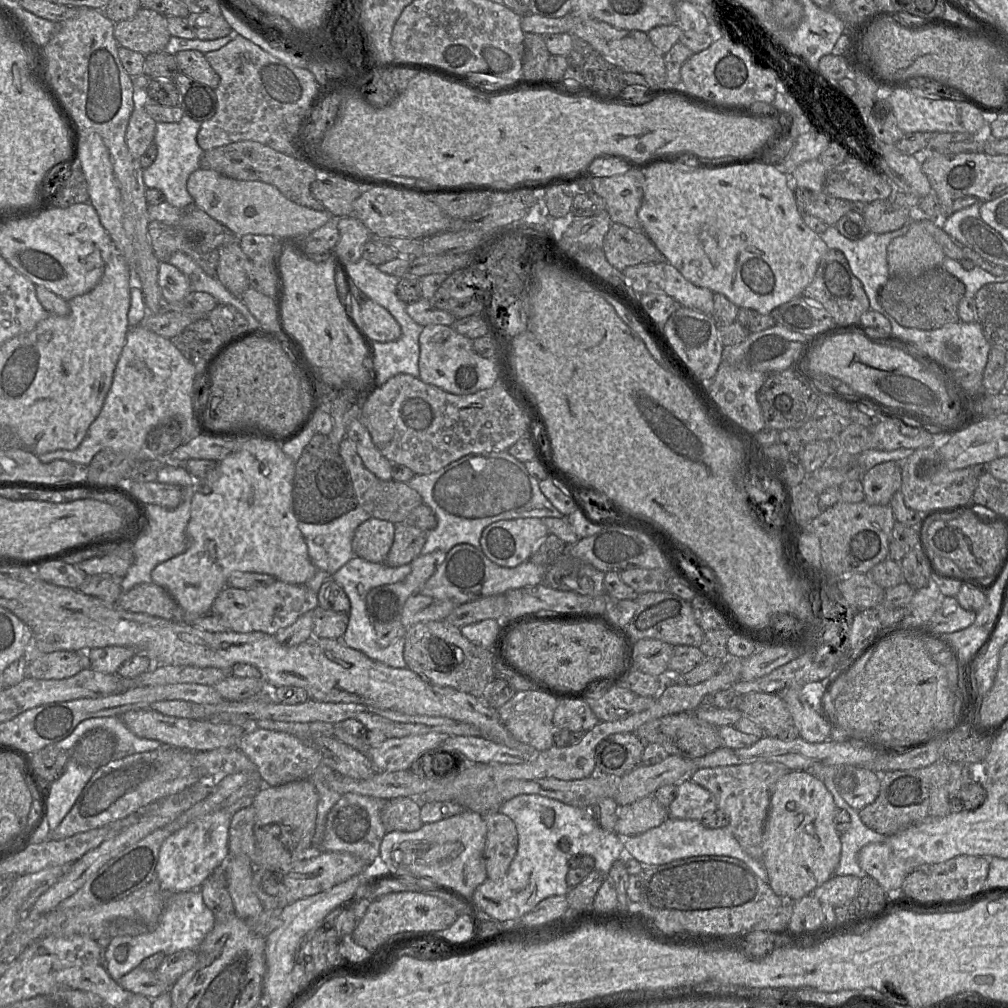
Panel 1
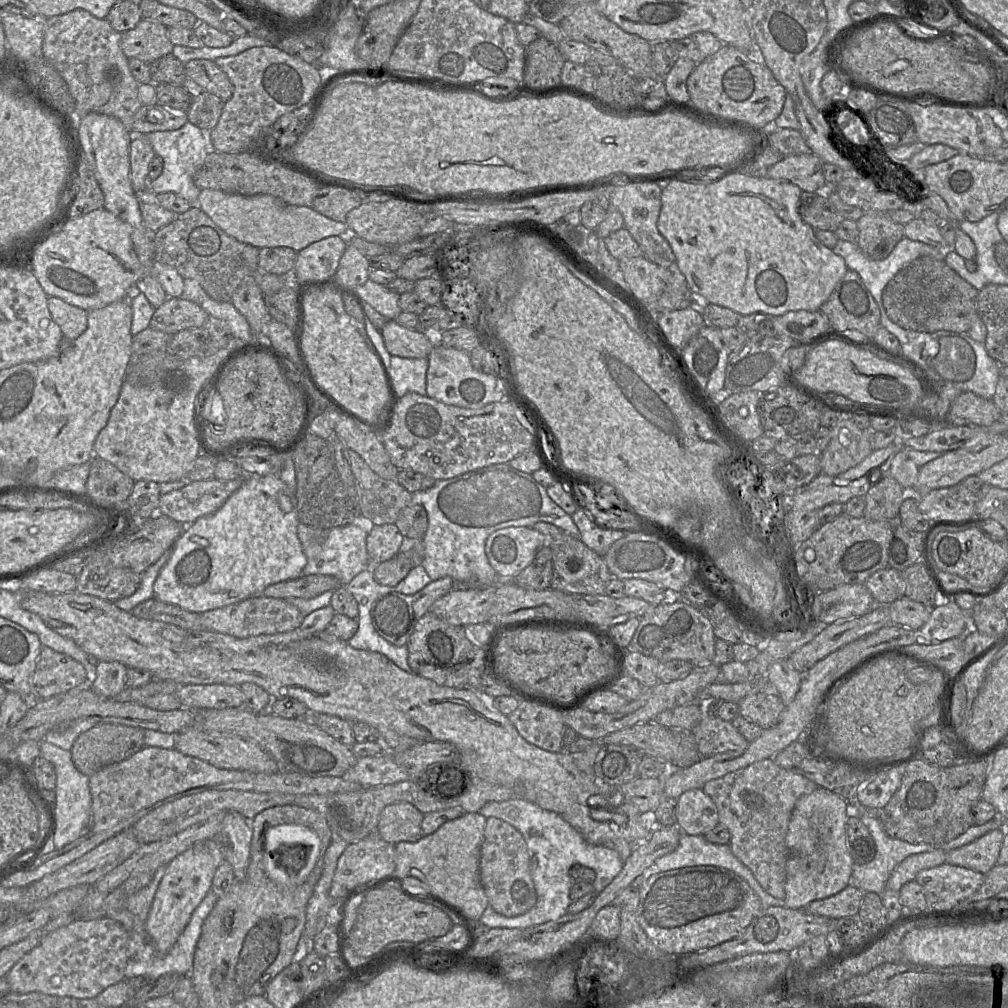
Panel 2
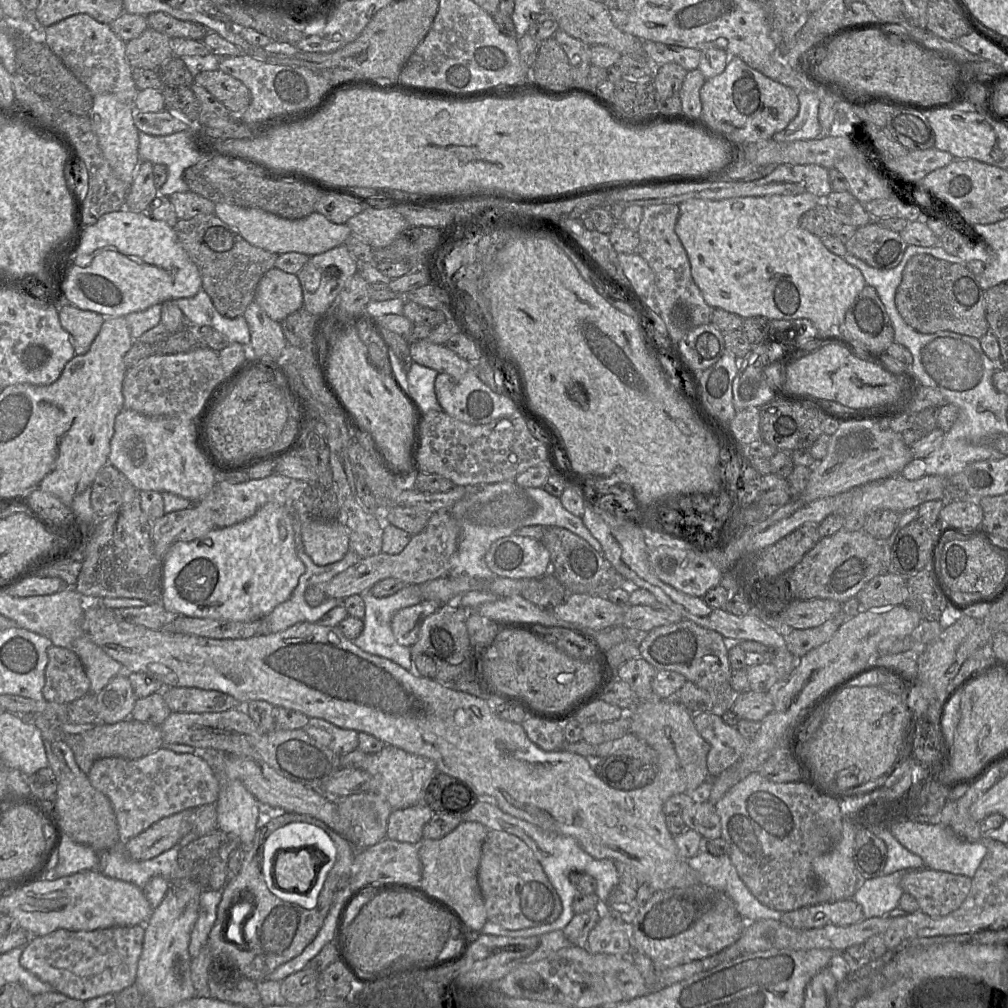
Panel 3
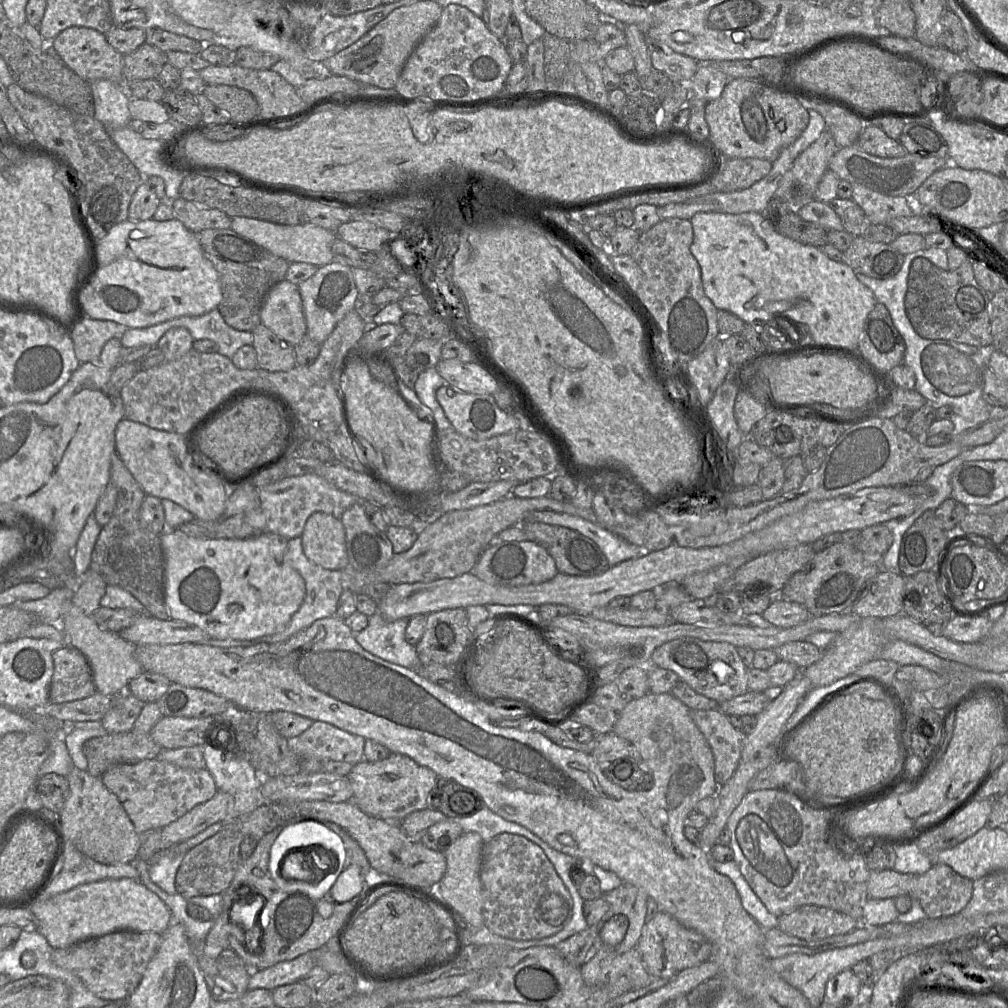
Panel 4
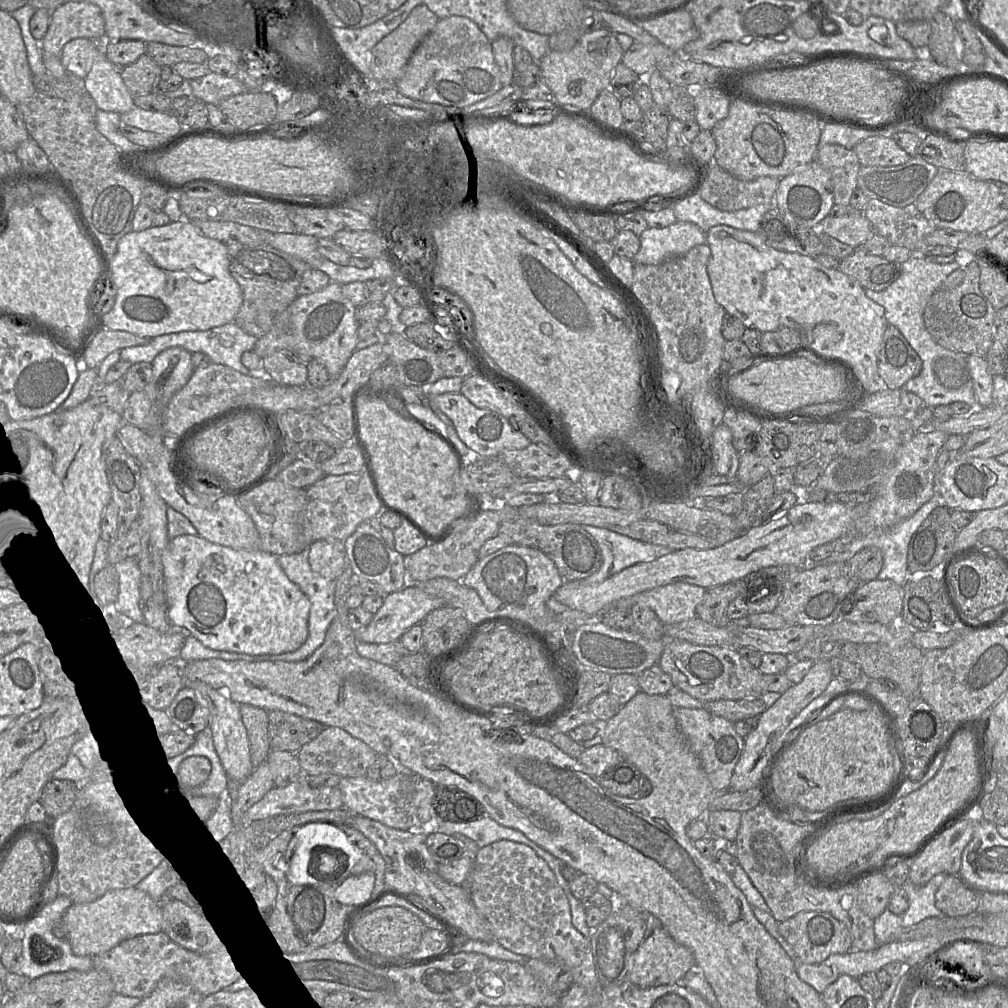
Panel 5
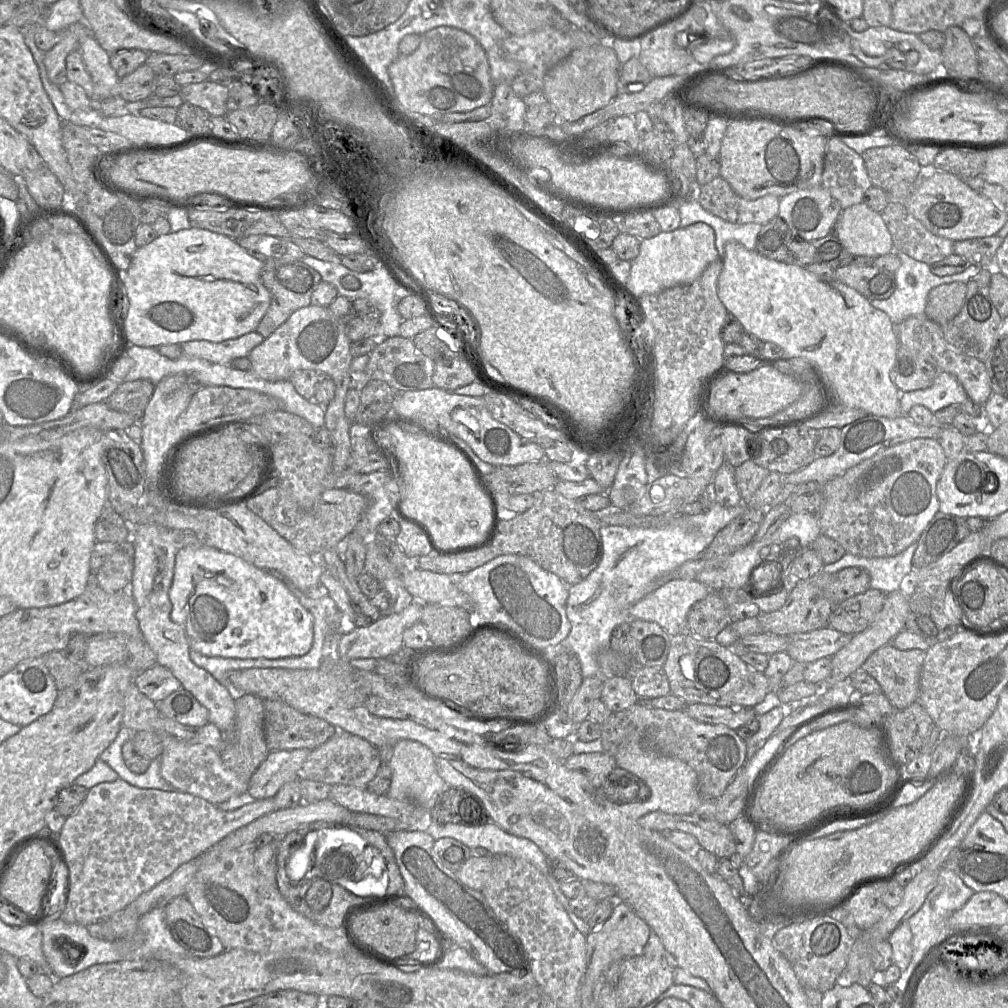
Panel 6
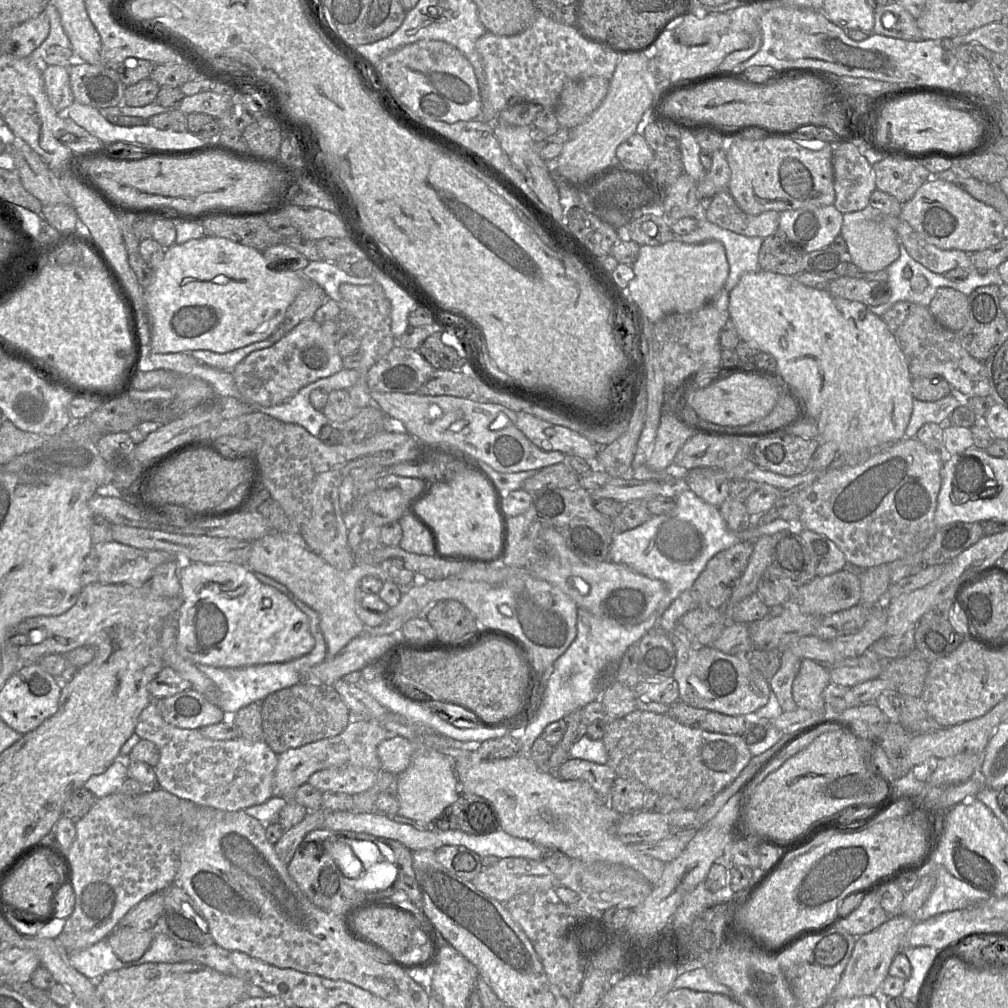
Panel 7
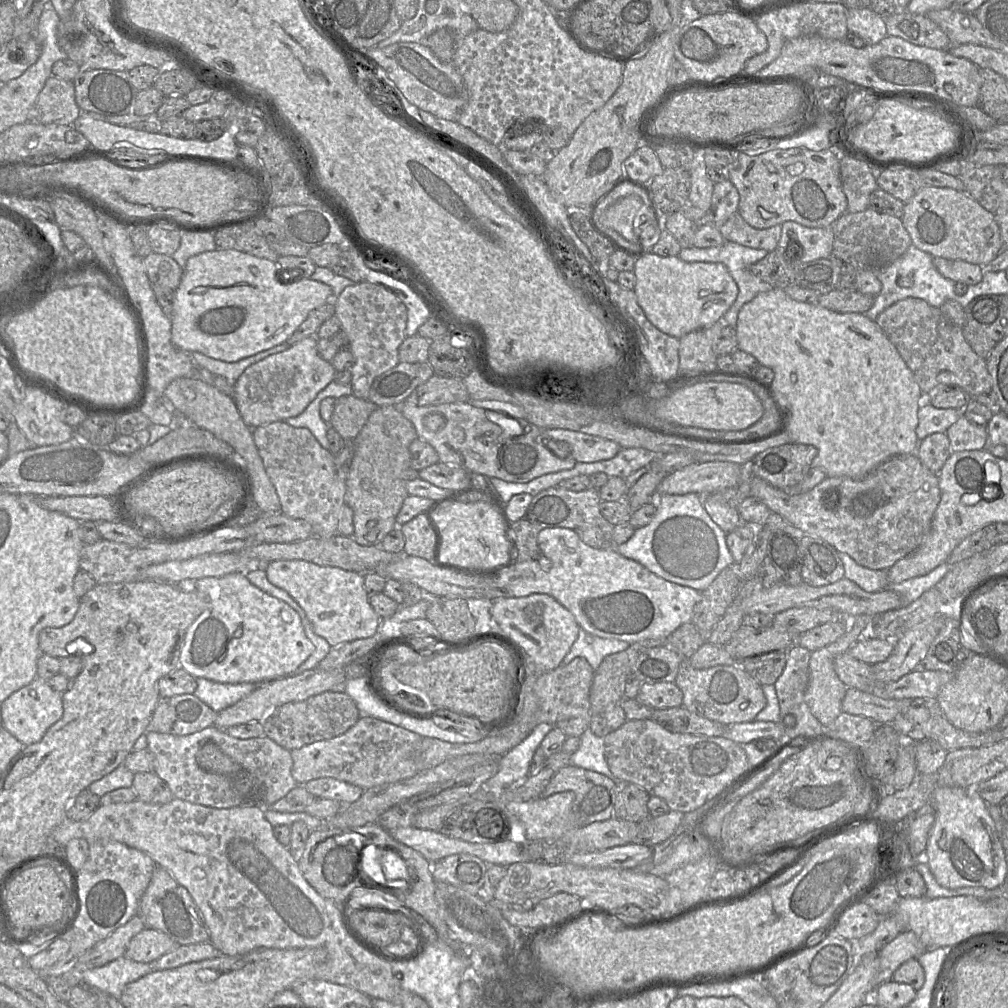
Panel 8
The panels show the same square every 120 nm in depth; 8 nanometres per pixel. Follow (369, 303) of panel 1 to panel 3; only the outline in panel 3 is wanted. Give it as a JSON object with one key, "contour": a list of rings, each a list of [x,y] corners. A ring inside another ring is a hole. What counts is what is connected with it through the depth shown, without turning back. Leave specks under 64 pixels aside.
{"contour":[[[419,340],[409,345],[410,355],[414,363],[461,378],[472,364],[459,357],[443,344],[434,344],[428,340]]]}

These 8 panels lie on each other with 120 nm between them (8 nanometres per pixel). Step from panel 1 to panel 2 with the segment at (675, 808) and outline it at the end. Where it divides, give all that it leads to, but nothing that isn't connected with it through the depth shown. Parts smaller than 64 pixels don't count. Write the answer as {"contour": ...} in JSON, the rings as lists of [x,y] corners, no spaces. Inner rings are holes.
{"contour":[[[691,789],[677,798],[676,826],[682,833],[702,835],[719,824],[718,809],[702,789]]]}

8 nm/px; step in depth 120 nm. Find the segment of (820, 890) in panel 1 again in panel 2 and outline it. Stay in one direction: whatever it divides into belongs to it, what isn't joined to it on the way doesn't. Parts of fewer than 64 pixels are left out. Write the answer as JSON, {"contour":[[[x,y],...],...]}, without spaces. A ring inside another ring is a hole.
{"contour":[[[848,885],[833,896],[812,901],[804,909],[814,915],[832,919],[849,917],[858,912],[863,894],[858,888]]]}

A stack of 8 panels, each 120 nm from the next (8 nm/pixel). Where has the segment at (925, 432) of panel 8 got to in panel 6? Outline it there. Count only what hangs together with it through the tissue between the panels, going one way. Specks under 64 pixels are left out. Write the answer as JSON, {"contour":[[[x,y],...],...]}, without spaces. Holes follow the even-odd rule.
{"contour":[[[938,372],[933,384],[921,390],[900,393],[902,415],[907,415],[914,405],[922,405],[932,413],[968,399],[962,385],[955,376]]]}

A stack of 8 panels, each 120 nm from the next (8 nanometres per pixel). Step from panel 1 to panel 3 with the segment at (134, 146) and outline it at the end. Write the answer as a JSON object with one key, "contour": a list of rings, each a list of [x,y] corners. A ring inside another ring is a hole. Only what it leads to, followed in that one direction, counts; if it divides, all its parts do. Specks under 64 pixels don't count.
{"contour":[[[141,161],[126,197],[125,209],[132,212],[145,213],[157,195],[157,188],[154,184],[153,164],[149,161]]]}

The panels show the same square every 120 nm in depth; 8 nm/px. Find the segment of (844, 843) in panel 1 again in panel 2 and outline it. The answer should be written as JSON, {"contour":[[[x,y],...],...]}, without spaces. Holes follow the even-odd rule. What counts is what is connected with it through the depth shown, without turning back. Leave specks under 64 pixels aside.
{"contour":[[[867,814],[853,817],[859,817],[867,827],[876,847],[876,855],[868,864],[857,865],[853,863],[849,885],[862,892],[881,894],[891,872],[898,864],[911,855],[935,848],[935,846],[912,844],[892,838],[885,833],[878,819]]]}

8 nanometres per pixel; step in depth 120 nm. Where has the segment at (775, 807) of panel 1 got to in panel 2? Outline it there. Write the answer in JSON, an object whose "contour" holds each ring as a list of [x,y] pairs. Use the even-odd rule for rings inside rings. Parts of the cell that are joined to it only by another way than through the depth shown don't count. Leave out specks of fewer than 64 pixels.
{"contour":[[[823,787],[802,796],[796,803],[788,826],[786,844],[789,856],[786,863],[786,896],[783,902],[792,909],[804,909],[809,903],[833,896],[849,885],[853,860],[847,848],[846,824],[849,805],[839,795]]]}

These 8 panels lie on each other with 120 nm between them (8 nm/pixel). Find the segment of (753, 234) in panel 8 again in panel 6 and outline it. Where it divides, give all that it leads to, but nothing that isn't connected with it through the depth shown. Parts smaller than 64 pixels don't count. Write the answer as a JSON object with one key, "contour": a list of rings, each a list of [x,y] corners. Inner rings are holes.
{"contour":[[[720,175],[697,188],[695,198],[711,214],[734,224],[766,224],[778,216],[779,198],[775,195],[747,200],[734,192]]]}

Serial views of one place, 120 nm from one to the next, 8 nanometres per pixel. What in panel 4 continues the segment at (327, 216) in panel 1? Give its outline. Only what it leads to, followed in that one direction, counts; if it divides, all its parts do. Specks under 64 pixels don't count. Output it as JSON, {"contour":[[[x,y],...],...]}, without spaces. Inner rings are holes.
{"contour":[[[233,217],[230,229],[290,263],[306,262],[321,267],[334,261],[332,244],[336,233],[312,223],[284,225],[248,217]]]}

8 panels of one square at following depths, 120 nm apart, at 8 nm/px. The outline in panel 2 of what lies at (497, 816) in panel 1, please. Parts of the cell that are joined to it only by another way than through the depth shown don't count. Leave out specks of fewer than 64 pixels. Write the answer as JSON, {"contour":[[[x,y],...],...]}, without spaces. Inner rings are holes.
{"contour":[[[486,818],[484,838],[480,850],[480,882],[488,904],[506,917],[522,915],[534,907],[537,895],[530,872],[530,857],[521,833],[507,822]]]}

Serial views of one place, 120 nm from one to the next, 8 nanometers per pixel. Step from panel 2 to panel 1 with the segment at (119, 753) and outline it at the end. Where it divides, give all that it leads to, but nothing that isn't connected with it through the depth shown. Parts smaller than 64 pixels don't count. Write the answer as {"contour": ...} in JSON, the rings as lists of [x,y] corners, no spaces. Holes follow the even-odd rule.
{"contour":[[[95,729],[86,733],[69,753],[77,764],[96,770],[113,760],[114,749],[113,735],[106,730]]]}

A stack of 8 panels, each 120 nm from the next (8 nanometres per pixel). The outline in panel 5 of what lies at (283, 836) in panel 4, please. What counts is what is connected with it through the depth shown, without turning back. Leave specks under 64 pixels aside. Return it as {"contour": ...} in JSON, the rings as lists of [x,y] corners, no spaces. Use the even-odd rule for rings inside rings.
{"contour":[[[323,822],[307,823],[297,828],[297,831],[293,834],[285,854],[281,860],[281,870],[284,872],[287,882],[293,885],[316,885],[321,881],[330,881],[331,877],[328,875],[321,875],[316,873],[316,855],[320,854],[320,849],[325,853],[330,852],[331,855],[339,859],[340,865],[346,861],[346,868],[352,869],[361,861],[363,863],[369,863],[369,859],[363,853],[358,846],[356,846],[346,835],[343,829],[338,824],[329,824]],[[326,848],[340,849],[331,853],[331,850]],[[342,852],[344,854],[342,854]],[[286,863],[286,866],[283,864]]]}

